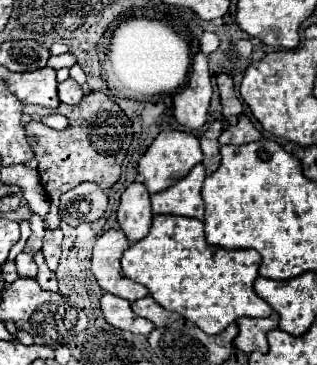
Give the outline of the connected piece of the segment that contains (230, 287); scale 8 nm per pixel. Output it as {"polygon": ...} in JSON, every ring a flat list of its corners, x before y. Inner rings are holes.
{"polygon":[[155,216,151,232,141,242,125,250,121,258,125,276,143,284,163,308,179,312,181,316,197,324,205,334,219,334,241,316,267,318,271,314,271,306,263,298,259,298,253,290,259,264,261,264,261,256,257,250,211,248,205,242,201,220,191,220,185,216]]}

